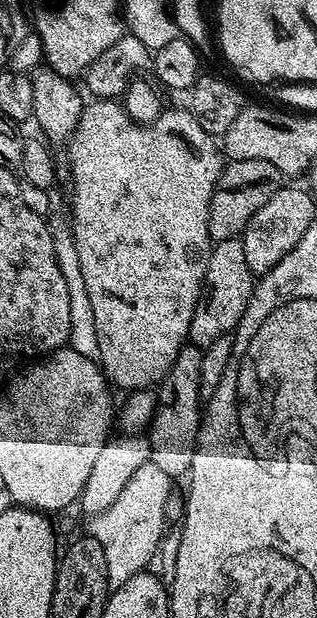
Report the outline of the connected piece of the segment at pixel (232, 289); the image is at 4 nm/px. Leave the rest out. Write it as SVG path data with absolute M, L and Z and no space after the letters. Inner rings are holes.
M239 238L217 242L210 250L208 271L196 303L196 311L190 324L189 344L205 347L216 343L216 339L228 337L238 328L240 319L254 294L256 274L250 270L244 259L244 247Z

